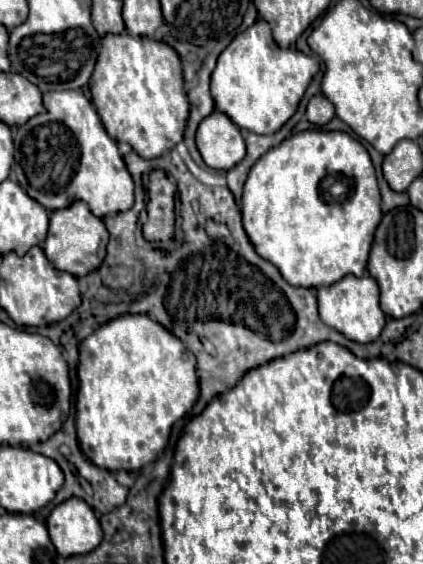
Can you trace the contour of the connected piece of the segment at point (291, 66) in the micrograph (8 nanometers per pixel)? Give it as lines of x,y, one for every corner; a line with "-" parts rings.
258,19
250,29
240,33
218,57
212,71
210,93
216,109
234,121
240,129
270,135
276,133
298,109
320,63
296,49
282,49
270,35
270,25

